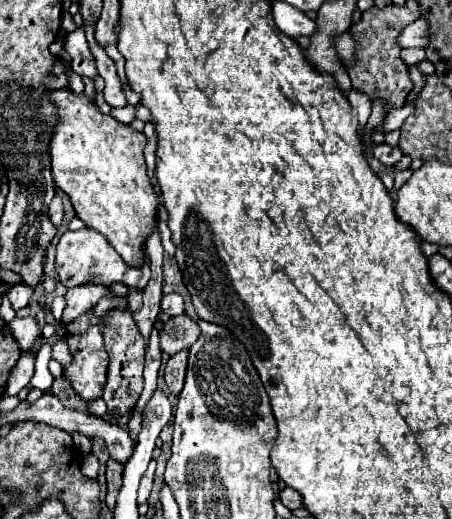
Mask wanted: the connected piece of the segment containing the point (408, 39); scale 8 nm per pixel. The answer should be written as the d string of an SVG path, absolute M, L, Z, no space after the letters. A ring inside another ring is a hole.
M416 19L406 25L396 39L398 47L426 47L428 45L428 23L424 19Z

